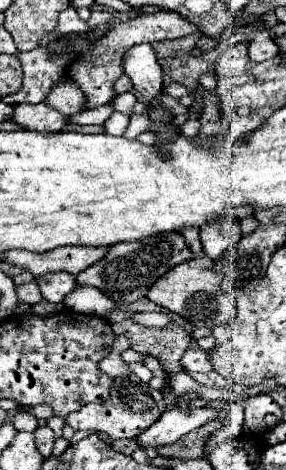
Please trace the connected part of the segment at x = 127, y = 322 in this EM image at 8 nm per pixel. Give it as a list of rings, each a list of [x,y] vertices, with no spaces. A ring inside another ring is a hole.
[[[116,308],[112,312],[108,312],[106,320],[110,322],[114,334],[124,334],[124,336],[130,336],[130,348],[144,354],[144,356],[152,356],[160,362],[162,370],[164,370],[164,376],[166,376],[166,384],[170,384],[172,380],[172,374],[178,374],[182,372],[182,356],[184,352],[188,350],[190,342],[192,342],[192,336],[182,328],[178,326],[176,322],[170,322],[166,328],[152,328],[150,326],[144,326],[144,324],[138,324],[132,320],[132,310],[124,310],[124,308]]]

